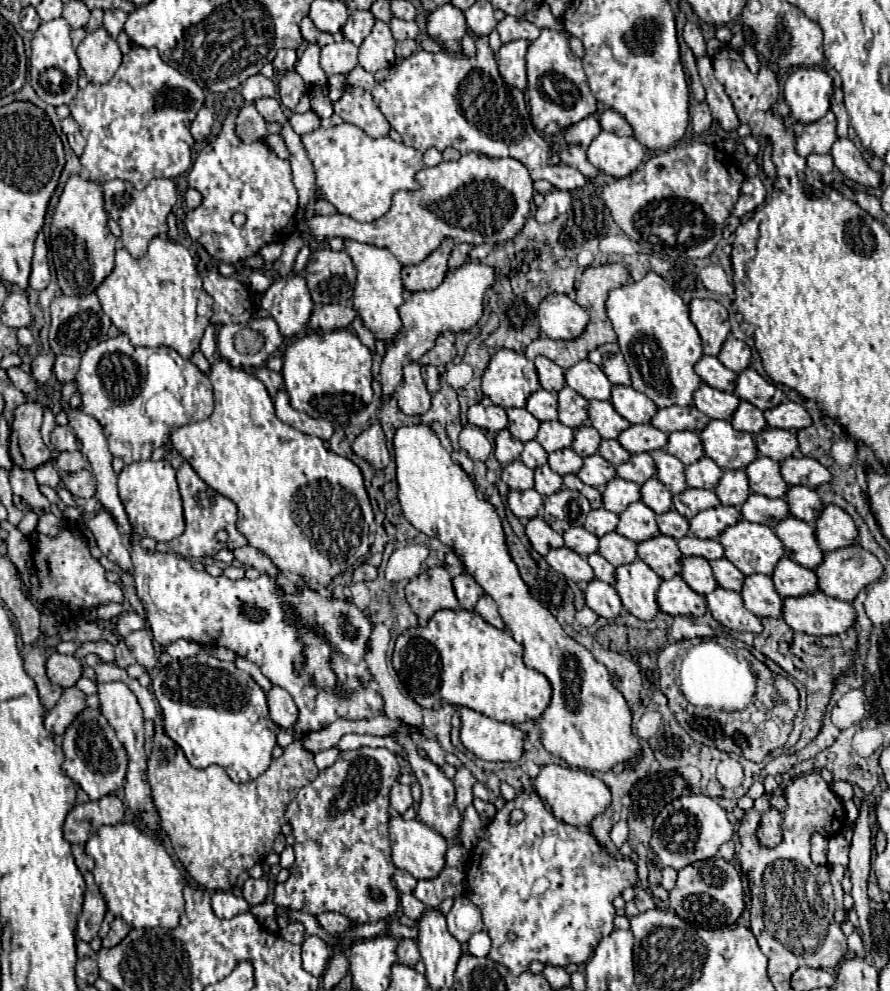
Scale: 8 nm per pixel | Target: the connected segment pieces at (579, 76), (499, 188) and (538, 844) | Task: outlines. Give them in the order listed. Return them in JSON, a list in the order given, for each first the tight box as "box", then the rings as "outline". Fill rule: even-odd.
[{"box":[526,29,596,135],"outline":[[[542,29],[540,37],[532,41],[528,47],[526,69],[528,69],[530,117],[532,117],[532,125],[542,135],[556,135],[568,125],[596,111],[596,99],[588,87],[580,57],[576,57],[570,51],[566,33]]]},{"box":[298,153,534,265],"outline":[[[482,153],[462,155],[458,161],[442,161],[434,167],[424,167],[416,173],[420,187],[416,191],[398,191],[386,215],[372,223],[354,221],[348,215],[310,215],[298,223],[298,229],[308,231],[316,241],[332,237],[352,239],[374,247],[386,247],[402,265],[422,263],[444,237],[454,237],[456,243],[504,243],[510,241],[530,215],[534,195],[528,169],[508,157],[492,159]]]},{"box":[466,791,638,975],"outline":[[[516,791],[516,799],[508,801],[486,827],[486,833],[472,851],[472,865],[466,873],[466,897],[482,911],[484,931],[492,939],[490,955],[494,961],[506,965],[512,973],[520,975],[532,961],[544,965],[566,967],[570,963],[586,963],[602,937],[614,930],[616,909],[612,901],[622,895],[628,885],[638,881],[636,863],[626,857],[610,857],[606,849],[588,831],[556,821],[536,793]],[[522,801],[524,821],[518,825],[508,823],[508,815]]]}]

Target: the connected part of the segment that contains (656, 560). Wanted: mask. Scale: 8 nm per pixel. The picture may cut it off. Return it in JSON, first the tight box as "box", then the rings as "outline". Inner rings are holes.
{"box":[638,535,682,579],"outline":[[[656,535],[638,545],[638,557],[648,563],[662,579],[672,579],[682,571],[682,553],[674,537]]]}

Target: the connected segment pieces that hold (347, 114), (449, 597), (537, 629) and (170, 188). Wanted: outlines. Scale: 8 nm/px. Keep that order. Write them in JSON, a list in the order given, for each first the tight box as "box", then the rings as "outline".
[{"box":[334,87,390,139],"outline":[[[356,87],[350,89],[352,91],[344,93],[342,99],[334,105],[334,113],[340,115],[346,123],[360,127],[372,139],[386,137],[390,131],[390,123],[374,105],[372,95],[364,89],[356,89]]]},{"box":[406,565,460,625],"outline":[[[442,565],[426,569],[418,577],[410,579],[406,585],[406,599],[418,615],[420,625],[426,625],[428,619],[440,609],[460,609],[452,577]]]},{"box":[394,423,640,771],"outline":[[[424,423],[416,425],[404,425],[396,431],[394,435],[394,457],[396,457],[396,481],[398,481],[398,503],[404,513],[404,517],[422,533],[428,537],[438,537],[444,545],[448,545],[462,561],[464,569],[476,579],[476,583],[496,601],[500,615],[504,623],[510,627],[512,635],[518,637],[524,645],[524,663],[540,673],[546,675],[546,679],[552,685],[552,699],[546,711],[540,717],[540,727],[542,727],[542,743],[544,747],[564,759],[570,767],[578,767],[584,771],[610,771],[618,763],[634,763],[640,751],[638,739],[632,735],[630,723],[630,707],[624,701],[622,693],[610,683],[608,669],[598,663],[592,653],[568,637],[556,617],[542,607],[530,593],[528,585],[522,581],[520,571],[514,563],[514,559],[508,553],[506,547],[506,537],[502,529],[502,521],[496,513],[496,507],[486,501],[476,485],[474,479],[452,461],[452,455],[448,449],[442,447],[438,435],[434,429],[430,429]]]},{"box":[102,179,176,259],"outline":[[[114,179],[102,185],[102,193],[104,193],[104,209],[120,225],[122,245],[134,259],[140,259],[146,253],[148,243],[154,237],[166,237],[168,233],[166,217],[176,205],[176,187],[172,179],[152,179],[150,185],[142,191],[134,189],[132,183],[128,181]]]}]

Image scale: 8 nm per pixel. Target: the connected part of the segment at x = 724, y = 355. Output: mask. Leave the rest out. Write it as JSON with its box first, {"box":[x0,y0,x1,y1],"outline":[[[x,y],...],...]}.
{"box":[718,335,752,373],"outline":[[[730,335],[730,337],[726,339],[726,343],[722,345],[722,351],[720,351],[718,359],[720,359],[728,369],[740,373],[740,371],[744,371],[746,367],[750,367],[750,363],[752,363],[752,349],[750,349],[744,341],[740,341],[740,339],[736,339],[734,335]]]}

